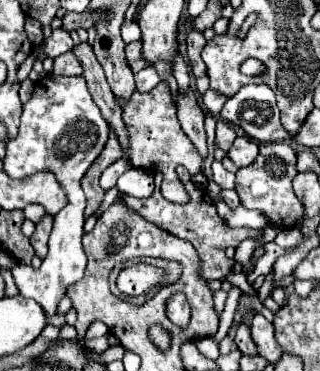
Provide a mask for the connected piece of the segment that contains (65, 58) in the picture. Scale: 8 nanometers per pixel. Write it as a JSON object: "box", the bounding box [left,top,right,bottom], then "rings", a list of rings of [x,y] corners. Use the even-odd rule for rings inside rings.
{"box":[54,51,82,75],"rings":[[[72,51],[54,59],[54,75],[82,75],[82,65]]]}

